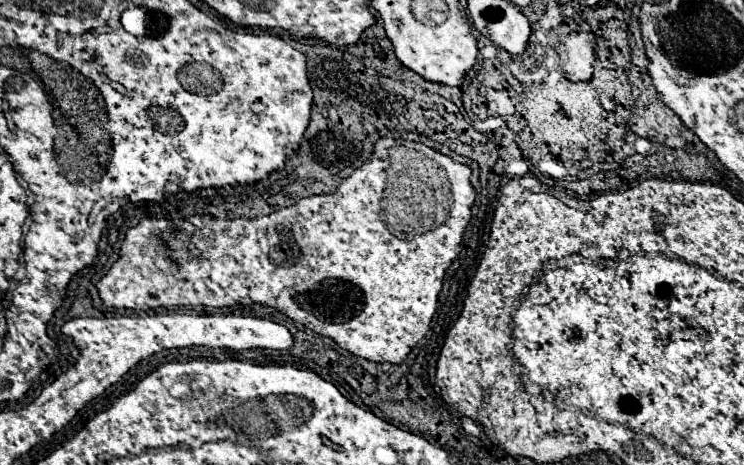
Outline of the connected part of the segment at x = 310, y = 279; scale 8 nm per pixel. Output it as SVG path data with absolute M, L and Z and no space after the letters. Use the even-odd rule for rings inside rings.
M380 137L372 143L372 157L352 175L344 177L334 193L304 197L290 207L256 219L216 219L204 215L204 225L192 229L188 229L186 219L170 223L174 227L184 225L186 253L194 253L194 257L190 257L194 265L202 261L202 241L206 241L206 249L214 253L216 233L222 237L222 253L226 253L226 257L222 257L222 269L230 265L230 277L238 273L238 281L246 281L246 285L254 285L254 281L262 285L262 281L266 281L266 285L282 289L282 293L270 293L270 289L266 289L266 293L258 293L258 297L246 297L242 305L276 309L314 333L334 339L356 357L376 363L400 363L426 335L436 311L444 273L460 255L462 235L470 223L470 207L476 199L470 173L468 165L454 161L422 141L390 141L388 137Z

